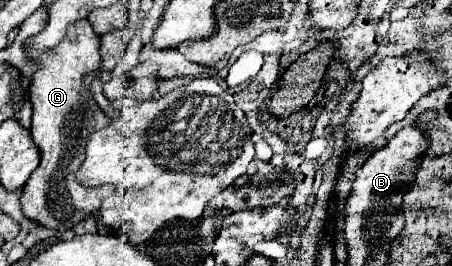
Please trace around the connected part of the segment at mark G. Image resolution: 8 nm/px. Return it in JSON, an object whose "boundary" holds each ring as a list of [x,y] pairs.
{"boundary":[[[87,18],[77,20],[67,26],[67,36],[51,50],[39,52],[31,44],[23,44],[31,62],[39,66],[39,70],[31,76],[31,102],[33,102],[33,128],[31,136],[41,152],[41,162],[37,170],[29,176],[21,194],[21,210],[23,214],[45,226],[55,230],[71,230],[75,224],[91,216],[99,210],[101,202],[113,194],[113,186],[97,186],[83,188],[75,182],[73,172],[79,168],[83,160],[87,134],[103,128],[109,120],[99,110],[89,90],[91,80],[97,76],[101,58],[99,58],[99,36],[93,32],[91,22]]]}

